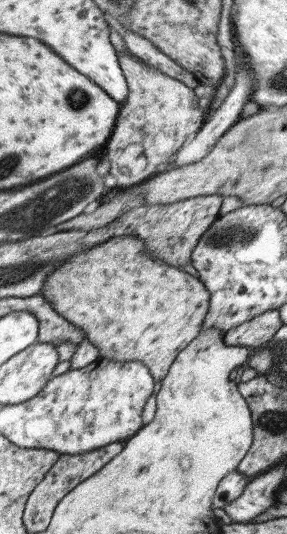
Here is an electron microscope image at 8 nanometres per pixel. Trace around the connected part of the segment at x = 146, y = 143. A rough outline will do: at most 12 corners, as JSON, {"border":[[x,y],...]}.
{"border":[[118,53],[128,96],[106,152],[120,189],[202,128],[192,88]]}

